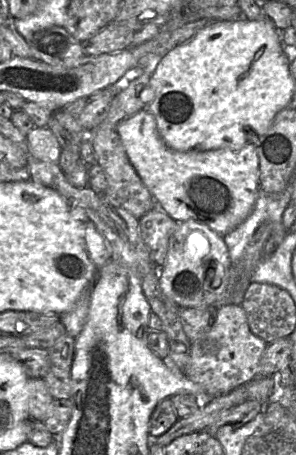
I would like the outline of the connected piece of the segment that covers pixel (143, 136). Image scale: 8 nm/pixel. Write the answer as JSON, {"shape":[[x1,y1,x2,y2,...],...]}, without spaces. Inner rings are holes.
{"shape":[[146,109,120,122,115,129,156,205,174,220,195,220,225,235,251,213,260,189,259,157,252,142,238,150,176,151,163,142,153,115]]}

